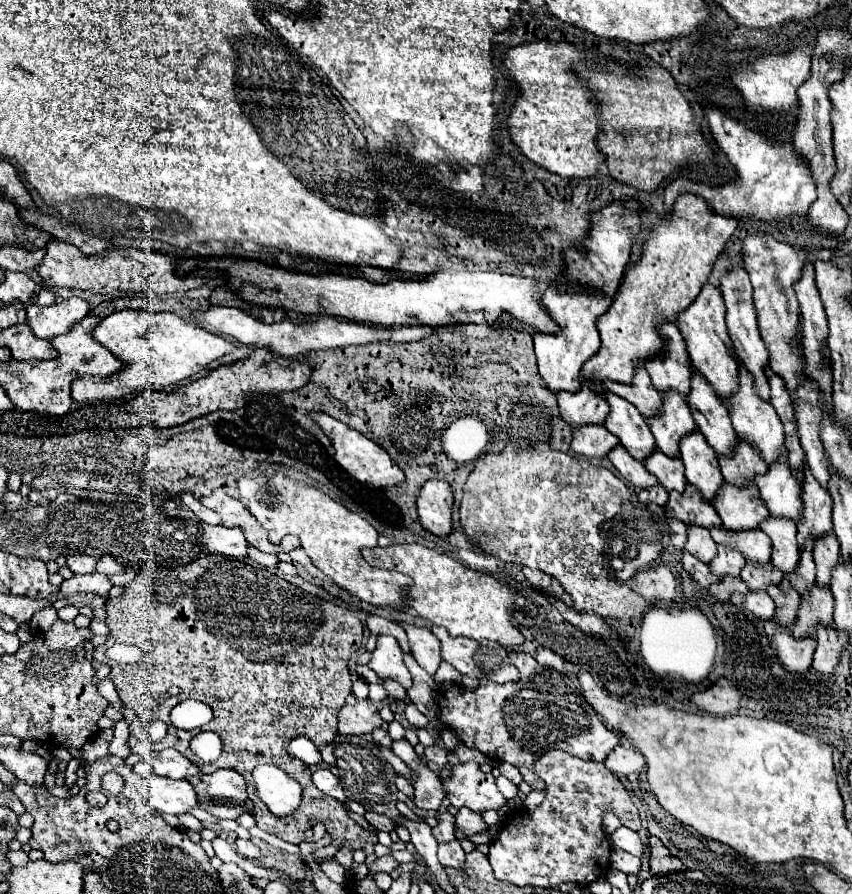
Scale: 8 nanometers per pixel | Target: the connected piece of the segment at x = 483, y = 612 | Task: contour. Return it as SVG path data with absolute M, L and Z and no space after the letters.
M391 544L391 546L387 546L387 548L379 548L379 546L377 546L377 548L363 548L363 558L365 558L365 560L371 564L371 566L377 566L377 568L385 568L385 570L397 570L397 572L403 572L403 574L411 576L411 578L413 578L413 586L409 588L409 596L407 596L407 602L409 602L409 606L411 606L411 608L415 608L415 610L417 610L417 614L419 614L421 618L429 620L431 624L447 628L451 636L469 636L469 638L475 638L475 640L493 640L493 642L497 642L497 644L501 644L501 646L505 646L505 648L511 648L511 646L521 646L521 644L525 642L525 636L519 632L519 628L515 626L515 623L517 625L529 628L529 616L523 612L525 612L525 610L531 610L531 602L529 602L527 598L519 596L517 592L513 592L509 586L501 584L497 578L489 576L489 574L486 574L485 572L477 572L477 570L471 570L471 568L463 566L461 562L457 562L457 560L453 560L453 558L445 556L445 554L439 554L439 552L431 550L431 548L419 546L419 544Z

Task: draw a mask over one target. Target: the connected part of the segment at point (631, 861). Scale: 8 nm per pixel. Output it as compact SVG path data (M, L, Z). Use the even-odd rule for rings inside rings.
M613 848L611 850L611 866L625 872L625 874L639 874L641 860L621 848Z

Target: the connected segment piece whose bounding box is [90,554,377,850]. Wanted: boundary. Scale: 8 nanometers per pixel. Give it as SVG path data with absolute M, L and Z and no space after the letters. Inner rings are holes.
M211 554L205 558L201 556L201 560L195 560L187 566L155 566L151 570L139 572L133 568L125 568L116 561L112 556L101 556L96 570L108 576L134 573L135 580L125 586L123 596L108 598L107 594L107 625L98 618L92 618L90 629L98 635L93 635L90 641L98 647L105 641L100 635L107 636L111 630L107 642L95 650L93 658L111 666L109 676L115 682L117 694L125 708L135 710L135 702L141 696L168 696L165 704L153 714L159 720L140 720L136 730L130 730L141 745L139 751L146 754L143 760L151 762L151 756L163 750L161 743L167 738L167 720L170 720L170 711L175 704L185 698L207 702L213 710L213 720L199 730L219 734L223 742L223 758L217 758L209 764L199 762L193 752L187 752L187 758L191 758L203 774L215 772L217 768L231 768L243 774L243 778L247 780L247 796L253 802L253 816L261 830L267 830L285 842L301 844L305 842L307 828L313 828L317 822L321 822L325 824L327 834L333 838L331 844L335 844L337 850L341 850L343 846L349 846L351 850L361 850L365 848L365 844L377 844L377 834L359 826L349 816L345 804L317 790L311 782L309 766L287 752L287 746L295 736L307 736L311 742L317 742L317 748L323 748L335 740L337 712L345 704L345 698L351 694L351 676L347 662L351 654L359 650L363 640L363 622L357 618L357 614L333 602L321 600L319 596L313 596L299 586L289 584L269 570L249 566L239 560L221 558L221 554ZM261 762L273 762L289 776L297 778L297 782L301 782L304 792L301 810L297 810L297 814L273 818L273 814L265 810L265 804L254 795L256 790L253 778L249 778L249 770L253 770L253 766L259 766Z

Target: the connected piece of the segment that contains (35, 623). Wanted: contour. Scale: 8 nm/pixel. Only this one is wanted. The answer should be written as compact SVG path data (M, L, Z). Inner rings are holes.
M50 606L37 612L29 621L29 628L33 631L47 632L58 619L56 610Z

